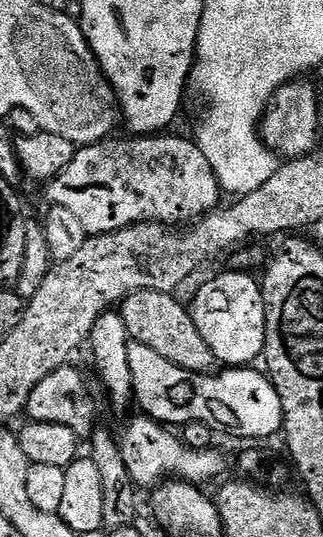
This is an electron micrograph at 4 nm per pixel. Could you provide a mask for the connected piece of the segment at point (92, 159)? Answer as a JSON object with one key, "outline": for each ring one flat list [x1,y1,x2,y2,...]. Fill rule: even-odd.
{"outline":[[137,134,133,140,117,140,118,138,106,138,99,144,81,146,74,151,73,160,66,168,60,169,57,177,48,181,45,196,52,206,63,206,66,210,71,210,71,214,79,217,79,223,83,225,83,230,87,230,90,236,107,234,108,232,118,232,124,228,129,228,133,224,159,223,166,226,185,226,190,222,196,222,207,212,212,212,214,208,222,203,223,193,221,183,215,178,215,170,211,170,211,162,203,158,203,150,192,139,184,140,181,136,169,136,170,134]]}

